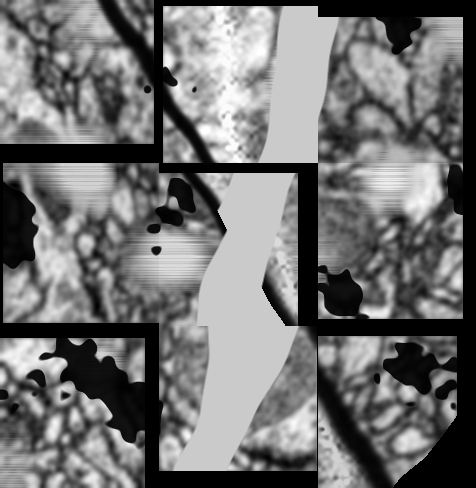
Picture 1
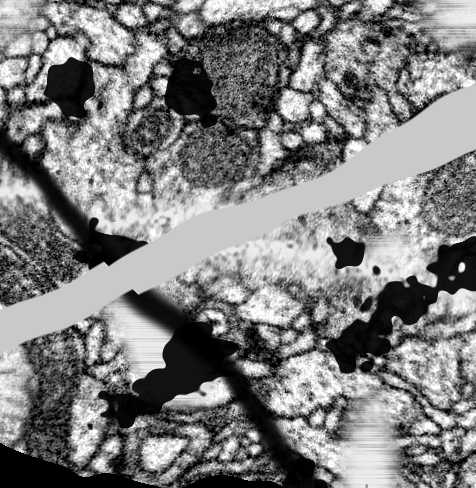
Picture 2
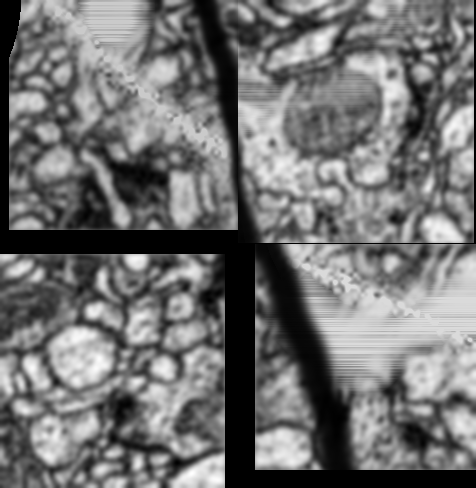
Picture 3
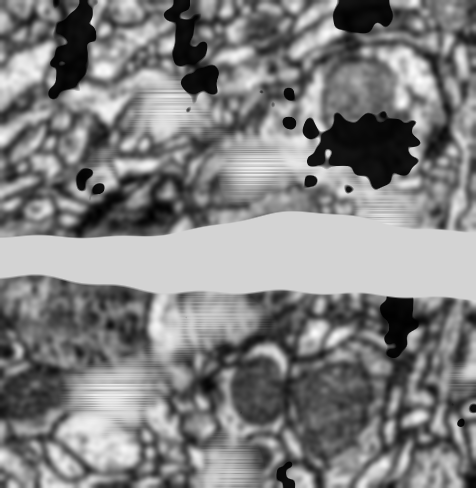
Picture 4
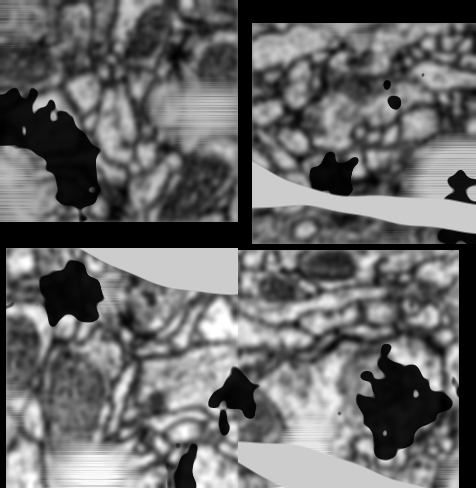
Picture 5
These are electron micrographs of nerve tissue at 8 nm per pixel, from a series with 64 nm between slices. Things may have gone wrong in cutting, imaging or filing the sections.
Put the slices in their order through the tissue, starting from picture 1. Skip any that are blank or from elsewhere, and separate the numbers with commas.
1, 2, 3, 4, 5

